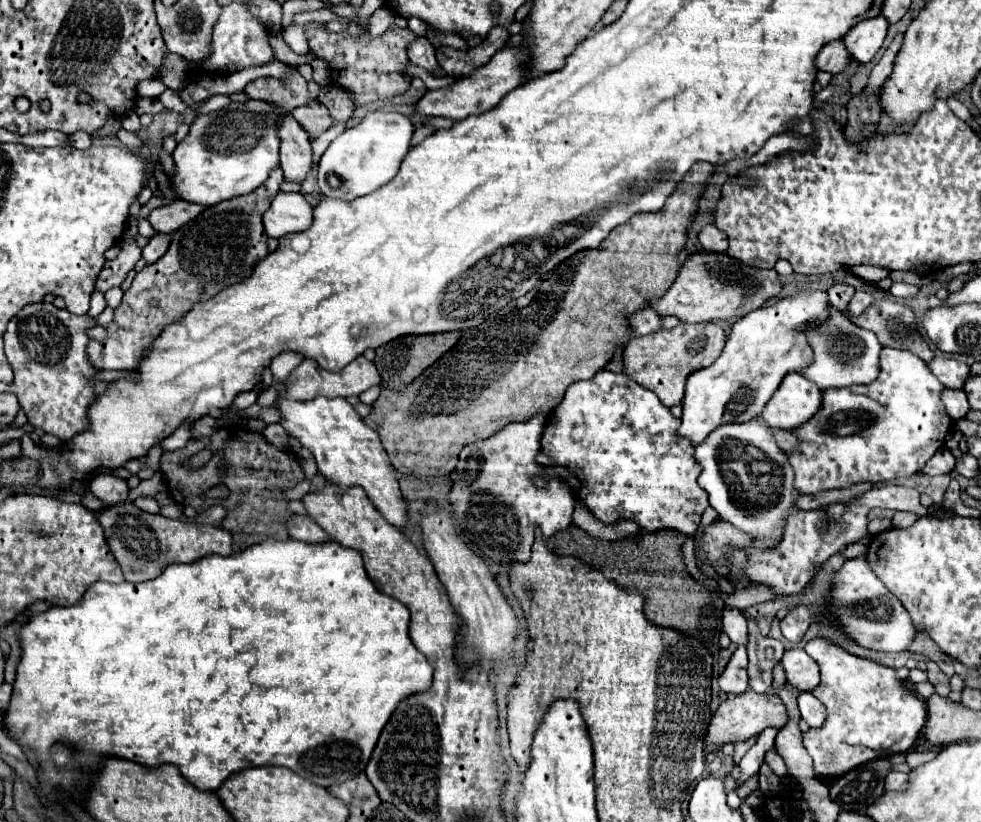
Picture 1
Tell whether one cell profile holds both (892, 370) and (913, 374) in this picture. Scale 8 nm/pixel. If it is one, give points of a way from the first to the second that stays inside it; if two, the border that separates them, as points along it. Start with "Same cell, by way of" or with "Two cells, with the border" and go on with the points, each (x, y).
Same cell, by way of (902, 374)

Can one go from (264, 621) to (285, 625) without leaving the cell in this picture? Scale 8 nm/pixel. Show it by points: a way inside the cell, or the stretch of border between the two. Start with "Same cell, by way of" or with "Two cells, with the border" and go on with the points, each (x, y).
Same cell, by way of (274, 622)

